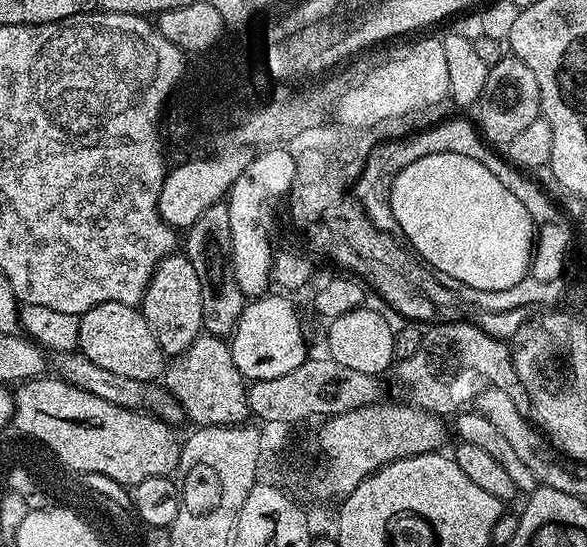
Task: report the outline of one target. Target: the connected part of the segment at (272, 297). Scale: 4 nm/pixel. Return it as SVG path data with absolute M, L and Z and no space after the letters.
M271 291L264 296L248 300L244 304L237 327L231 332L229 346L233 363L248 382L289 375L289 371L301 367L301 363L308 359L309 350L307 341L303 338L303 325L299 322L299 313L287 297L290 296Z

